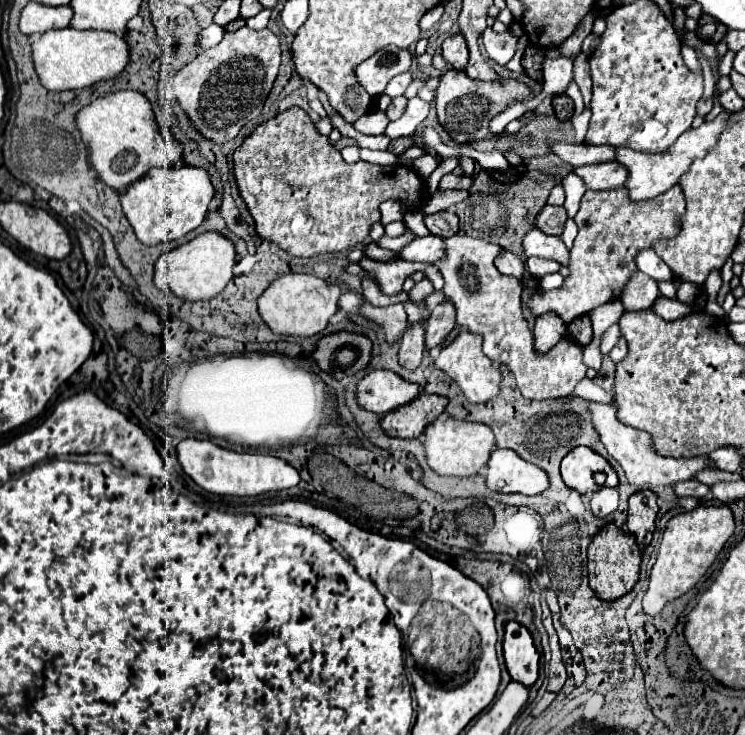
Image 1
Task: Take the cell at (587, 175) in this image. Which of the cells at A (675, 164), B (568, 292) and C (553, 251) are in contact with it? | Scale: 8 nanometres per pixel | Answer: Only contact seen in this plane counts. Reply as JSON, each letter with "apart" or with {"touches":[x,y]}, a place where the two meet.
{"A":{"touches":[625,167]},"B":{"touches":[605,189]},"C":"apart"}

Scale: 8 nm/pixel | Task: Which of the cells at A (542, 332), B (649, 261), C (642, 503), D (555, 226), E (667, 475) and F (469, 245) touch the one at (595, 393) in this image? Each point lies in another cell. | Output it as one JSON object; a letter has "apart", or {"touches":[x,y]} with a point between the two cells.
{"A":"apart","B":"apart","C":"apart","D":"apart","E":{"touches":[602,403]},"F":{"touches":[575,386]}}

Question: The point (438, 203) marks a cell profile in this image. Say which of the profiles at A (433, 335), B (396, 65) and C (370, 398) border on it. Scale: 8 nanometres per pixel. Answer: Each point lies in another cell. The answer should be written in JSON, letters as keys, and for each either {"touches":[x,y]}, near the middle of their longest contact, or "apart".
{"A":"apart","B":"apart","C":"apart"}

